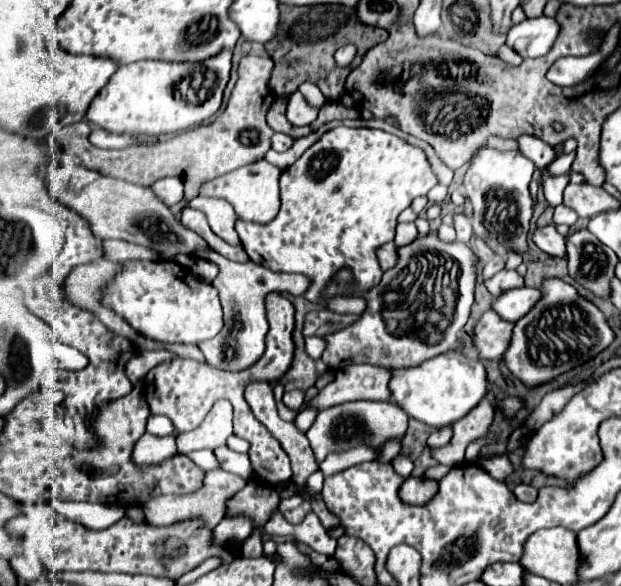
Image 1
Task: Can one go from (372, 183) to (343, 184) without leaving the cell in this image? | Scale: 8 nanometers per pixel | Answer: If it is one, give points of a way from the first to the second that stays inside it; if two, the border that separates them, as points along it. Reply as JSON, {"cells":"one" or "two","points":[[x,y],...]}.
{"cells":"one","points":[[358,188]]}

